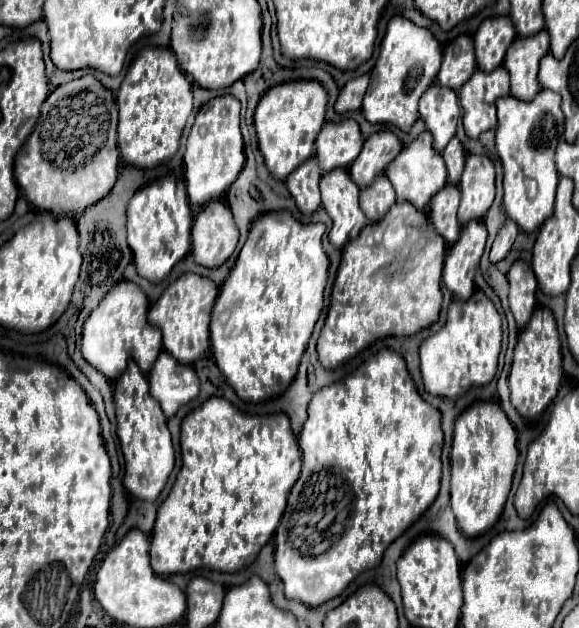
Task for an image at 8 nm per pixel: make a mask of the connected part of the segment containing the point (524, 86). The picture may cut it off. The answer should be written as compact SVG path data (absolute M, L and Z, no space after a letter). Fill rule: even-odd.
M546 30L534 34L532 38L516 38L506 52L504 66L510 72L510 94L518 100L530 102L540 92L536 80L542 56L550 50L550 38Z

